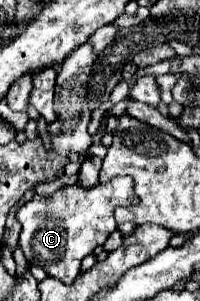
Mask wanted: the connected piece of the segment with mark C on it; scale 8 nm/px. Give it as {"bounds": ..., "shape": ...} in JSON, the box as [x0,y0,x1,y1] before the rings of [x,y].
{"bounds":[18,177,138,283],"shape":[[[116,177],[110,183],[98,183],[90,189],[72,185],[48,197],[34,195],[18,211],[18,221],[22,223],[22,251],[26,257],[34,257],[32,263],[40,265],[50,277],[72,283],[80,273],[80,261],[98,245],[104,245],[108,235],[116,229],[114,209],[130,207],[134,203],[138,203],[138,197],[132,189],[130,177]]]}

